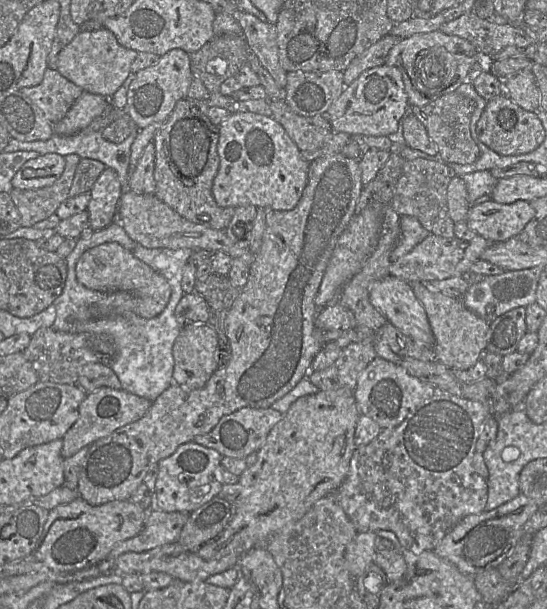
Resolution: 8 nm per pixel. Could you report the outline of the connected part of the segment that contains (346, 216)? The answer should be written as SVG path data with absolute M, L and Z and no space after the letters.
M335 132L334 135L332 136L331 140L326 144L326 153L324 153L322 156L320 156L319 158L317 158L316 160L314 160L313 162L310 163L309 170L308 170L308 181L307 181L306 187L305 187L305 189L303 191L303 194L301 196L301 199L299 200L299 202L296 205L296 207L294 209L292 209L292 210L289 210L289 211L277 211L277 210L273 210L273 211L270 211L268 213L268 215L266 217L266 227L265 227L265 231L264 231L264 234L263 234L263 241L262 241L261 248L260 248L260 250L256 254L254 254L254 260L251 263L251 265L249 265L249 277L248 277L248 280L247 280L246 284L240 289L239 294L238 294L236 300L233 302L233 304L232 304L232 306L231 306L231 308L230 308L230 310L229 310L229 312L228 312L228 314L226 316L226 319L225 319L226 334L227 334L227 337L228 337L228 340L229 340L229 343L230 343L230 355L229 355L229 359L227 361L223 362L218 367L218 369L211 375L211 377L209 378L209 380L207 381L206 385L203 388L200 388L200 389L186 389L186 388L183 388L183 387L173 383L172 385L170 385L165 391L163 391L152 402L152 405L151 405L150 409L148 410L148 412L141 419L139 419L139 420L137 420L137 421L135 421L133 423L127 424L127 425L125 425L123 427L120 427L117 430L115 430L112 434L110 434L109 436L107 436L105 438L102 438L102 439L99 439L99 440L95 441L94 443L92 443L89 446L89 448L88 448L88 453L87 453L86 457L84 458L84 461L83 461L83 464L82 464L82 468L80 470L80 473L79 473L77 491L79 493L80 498L85 500L90 505L103 505L103 504L106 504L106 503L112 502L112 501L130 500L131 495L136 491L136 489L139 487L139 485L141 483L143 483L144 477L146 476L146 474L148 473L148 471L151 469L151 467L153 465L158 464L159 461L161 461L162 459L171 456L177 450L177 448L180 445L182 445L184 443L187 443L187 442L190 442L190 441L194 441L194 438L199 436L199 435L205 435L205 434L209 433L217 425L217 423L219 422L219 420L223 416L229 415L229 414L231 414L231 413L233 413L233 412L235 412L235 411L237 411L237 410L239 410L241 408L245 408L245 407L250 407L250 408L268 408L274 402L276 402L277 400L279 400L280 398L285 396L304 377L308 377L308 373L311 370L311 365L312 365L312 362L313 362L314 358L320 352L320 350L324 347L324 345L326 345L327 343L329 343L329 342L339 342L339 343L344 343L344 344L350 344L350 343L368 343L368 342L374 343L375 342L376 332L373 331L370 328L367 328L367 327L355 327L355 328L349 329L347 331L331 331L331 332L323 332L323 331L317 330L316 327L315 327L315 318L316 318L316 315L317 315L317 313L319 311L319 308L317 308L317 306L315 304L315 297L316 297L316 295L317 295L317 293L319 291L319 287L320 287L322 278L324 276L326 267L327 267L328 262L329 262L329 260L331 258L331 255L332 255L333 250L334 250L334 248L336 246L336 243L337 243L339 237L341 236L341 234L343 233L343 231L346 229L346 227L348 226L350 221L353 219L353 217L357 213L357 203L359 201L359 198L361 196L362 190L364 188L364 185L362 184L361 169L360 169L360 160L348 158L348 157L344 156L342 154L342 152L341 152L342 148L348 143L348 141L351 138L361 138L361 137L351 137L351 135L346 134L346 133Z

